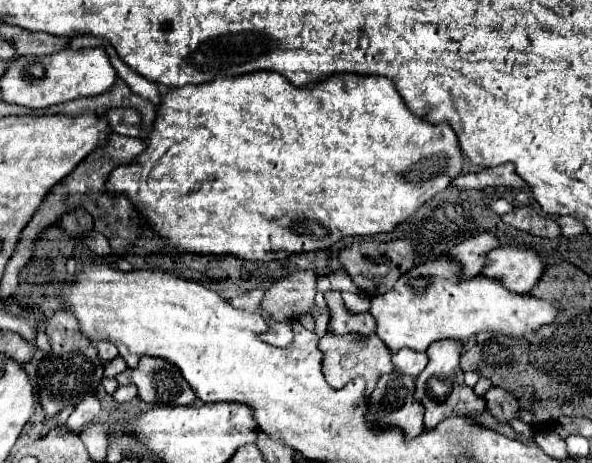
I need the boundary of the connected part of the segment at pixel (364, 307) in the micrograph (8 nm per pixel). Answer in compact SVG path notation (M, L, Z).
M341 293L341 297L343 297L345 307L351 313L363 313L363 311L369 311L369 307L371 307L371 301L365 295L359 295L359 293Z

